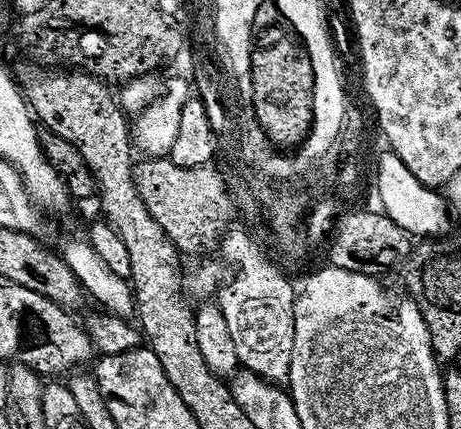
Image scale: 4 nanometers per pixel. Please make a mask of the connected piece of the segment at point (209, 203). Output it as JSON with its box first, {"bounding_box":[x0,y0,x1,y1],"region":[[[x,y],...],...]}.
{"bounding_box":[136,157,232,255],"region":[[[147,157],[136,166],[136,181],[144,208],[164,228],[179,255],[210,254],[219,249],[222,235],[231,225],[232,207],[225,180],[214,164],[181,166],[167,157]]]}

